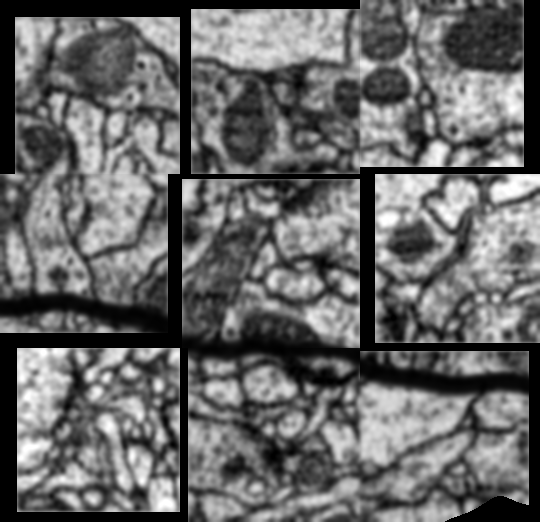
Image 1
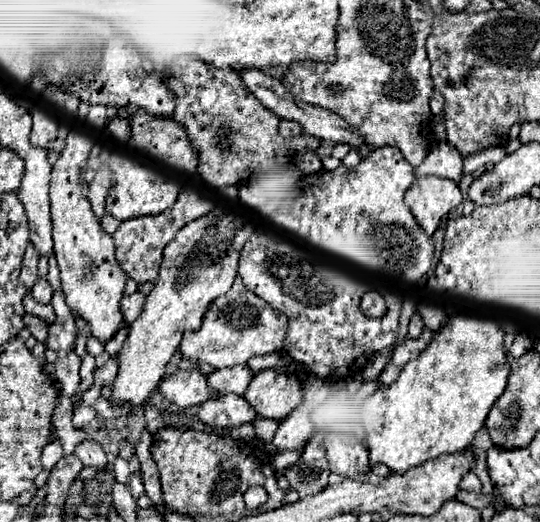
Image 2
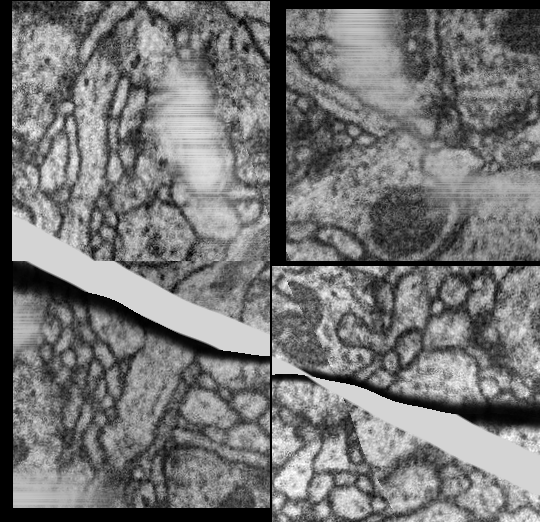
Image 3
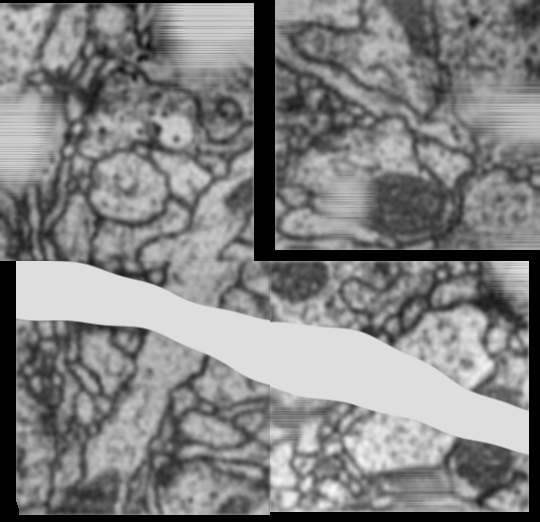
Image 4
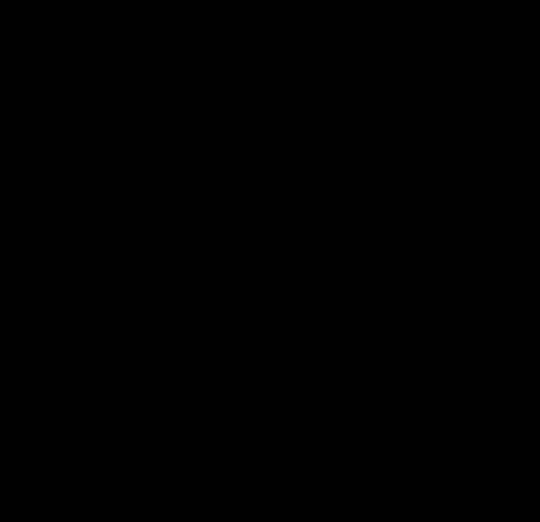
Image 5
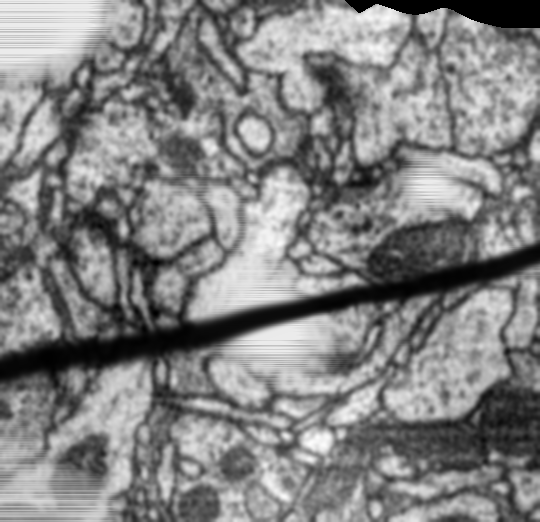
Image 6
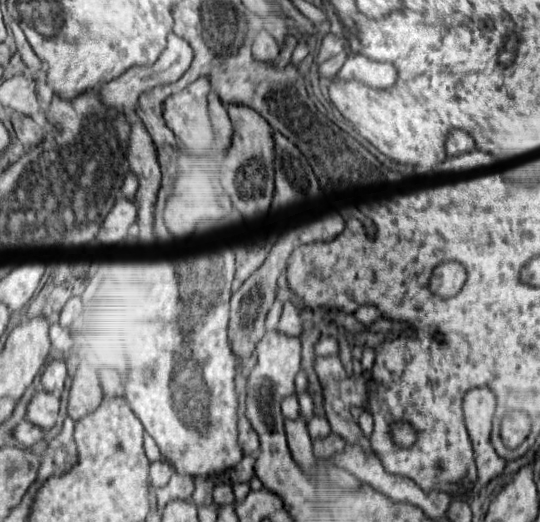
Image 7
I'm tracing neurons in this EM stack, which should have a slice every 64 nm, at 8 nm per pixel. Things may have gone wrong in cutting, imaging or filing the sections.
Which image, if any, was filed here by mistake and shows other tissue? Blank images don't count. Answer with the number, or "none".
7

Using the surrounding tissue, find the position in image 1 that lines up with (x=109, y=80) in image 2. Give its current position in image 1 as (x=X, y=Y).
(x=134, y=84)

